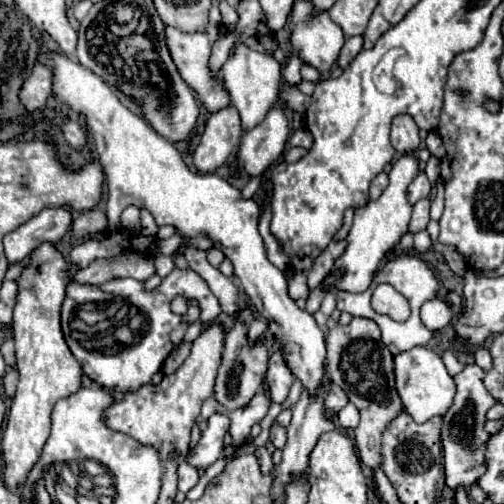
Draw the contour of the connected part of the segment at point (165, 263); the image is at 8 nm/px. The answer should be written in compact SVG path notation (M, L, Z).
M159 255L157 259L155 259L155 269L157 269L157 275L159 277L167 277L171 271L173 271L173 259L171 257L163 257L163 255Z

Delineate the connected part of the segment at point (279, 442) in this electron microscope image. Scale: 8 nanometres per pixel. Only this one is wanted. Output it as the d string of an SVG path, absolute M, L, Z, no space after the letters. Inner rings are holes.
M273 423L273 425L271 425L271 437L269 437L269 441L273 443L273 447L277 447L277 449L283 449L283 447L285 447L285 441L287 441L285 429L283 429L281 425Z

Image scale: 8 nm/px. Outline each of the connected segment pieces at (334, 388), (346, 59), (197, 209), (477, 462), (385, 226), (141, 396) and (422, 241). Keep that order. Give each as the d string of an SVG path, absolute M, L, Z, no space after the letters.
M331 383L331 389L329 389L327 397L325 397L325 419L335 421L337 413L339 413L347 403L349 403L349 399L347 399L347 395L343 393L343 389L339 389L339 385Z
M355 35L355 37L351 37L351 39L347 39L345 41L345 45L343 45L343 49L341 49L341 55L339 55L339 67L347 67L349 63L351 63L351 59L359 53L363 49L363 37L361 35Z
M41 51L39 63L47 63L53 69L55 97L85 117L95 139L95 151L107 175L109 231L117 233L121 211L127 205L137 205L149 209L159 227L173 225L187 239L209 237L213 245L233 261L235 275L253 307L261 317L269 319L269 331L281 343L287 365L313 395L325 369L325 337L315 319L299 309L287 295L285 273L267 259L263 239L257 231L261 215L259 203L243 199L237 187L215 173L195 177L179 151L167 139L159 137L141 117L131 113L93 71L67 55L53 55L51 51Z
M471 363L465 365L461 373L455 375L457 383L457 395L453 405L443 417L443 429L441 429L441 445L443 445L443 459L445 459L445 485L457 493L457 489L469 491L473 485L477 485L479 477L483 475L485 465L485 451L487 451L487 441L491 439L491 433L485 431L487 417L485 413L497 403L485 389L483 385L485 371Z
M413 153L401 155L393 163L393 169L389 173L389 185L383 191L383 195L375 201L369 201L363 209L355 211L353 225L351 225L351 231L347 237L349 245L347 245L343 257L339 257L333 267L335 271L345 269L345 275L337 281L337 289L351 291L351 293L365 291L377 271L377 265L385 257L385 253L395 243L399 243L399 239L407 233L407 225L411 219L411 205L407 201L407 185L415 179L417 173L419 173L419 159Z
M213 325L205 329L191 347L189 357L171 375L165 375L159 385L143 385L139 391L127 393L119 403L111 405L105 413L105 421L111 429L131 435L143 445L153 445L159 449L161 459L169 457L171 449L177 449L183 457L189 449L189 431L199 417L201 405L213 395L217 369L223 353L223 329Z
M419 231L415 235L415 251L417 253L427 253L431 249L431 239L429 239L429 233L427 231Z

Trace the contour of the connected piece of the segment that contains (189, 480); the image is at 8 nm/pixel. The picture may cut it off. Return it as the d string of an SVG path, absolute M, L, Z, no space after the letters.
M185 461L179 463L177 477L179 477L179 491L183 491L183 493L187 493L189 489L193 489L199 483L199 471Z

